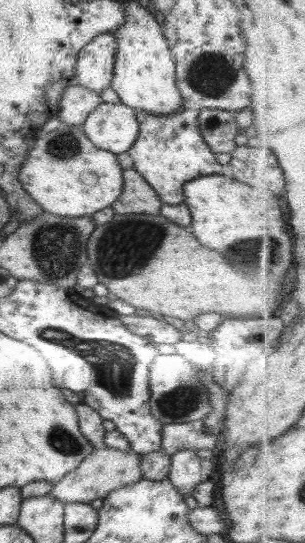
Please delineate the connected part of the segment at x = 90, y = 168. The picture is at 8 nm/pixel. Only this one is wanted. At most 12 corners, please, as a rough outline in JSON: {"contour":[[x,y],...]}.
{"contour":[[80,126],[36,138],[17,179],[43,212],[70,218],[121,195],[115,156]]}

